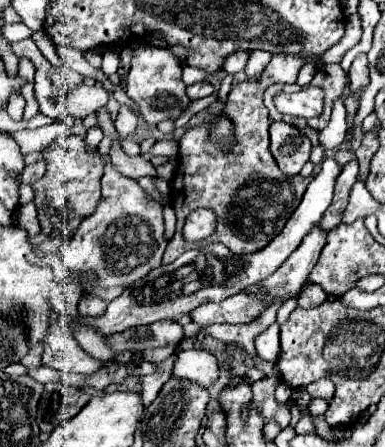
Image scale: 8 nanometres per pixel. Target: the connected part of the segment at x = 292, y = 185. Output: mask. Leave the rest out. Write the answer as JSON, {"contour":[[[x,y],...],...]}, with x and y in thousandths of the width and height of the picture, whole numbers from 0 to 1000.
{"contour":[[[717,121],[691,143],[675,179],[649,174],[608,192],[577,246],[577,255],[608,273],[608,327],[597,327],[597,345],[577,345],[577,336],[545,318],[545,273],[488,286],[473,300],[462,371],[442,407],[442,443],[457,479],[457,519],[436,541],[436,568],[447,577],[483,559],[473,512],[488,481],[525,461],[561,479],[561,515],[540,537],[587,546],[603,568],[618,573],[670,564],[681,550],[696,550],[701,532],[732,515],[753,479],[774,465],[810,394],[743,394],[712,362],[696,336],[701,264],[696,242],[681,228],[681,210],[701,188],[764,188],[779,152],[784,139],[774,139],[774,130],[753,121]]]}

